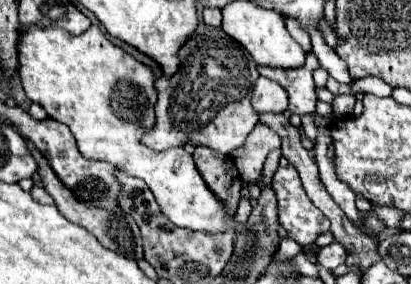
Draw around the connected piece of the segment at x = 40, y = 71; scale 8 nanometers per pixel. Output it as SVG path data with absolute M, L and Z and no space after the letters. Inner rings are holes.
M91 26L87 32L73 36L61 28L27 28L21 30L19 38L19 76L23 90L31 102L39 102L45 112L63 124L69 126L71 134L75 136L79 150L89 160L105 160L119 170L127 172L129 176L141 178L149 190L153 192L161 212L179 228L189 228L205 234L221 234L233 230L235 234L245 232L245 224L235 220L235 214L229 214L227 202L221 202L211 188L201 178L199 170L195 168L193 156L187 154L183 148L171 148L167 152L155 152L147 148L141 138L155 126L155 112L153 104L157 102L155 90L155 74L149 66L135 60L131 54L123 52L119 46L111 44L109 38L97 28ZM139 90L145 98L139 98Z

